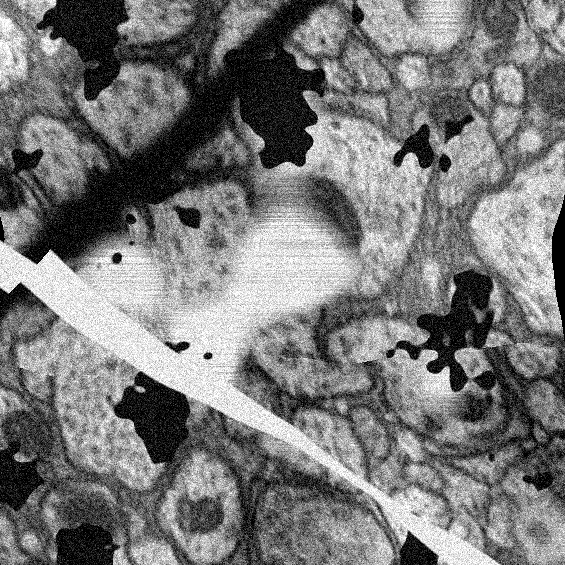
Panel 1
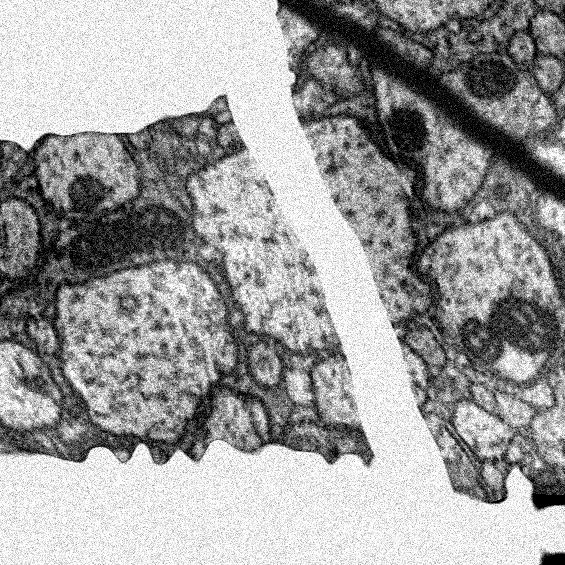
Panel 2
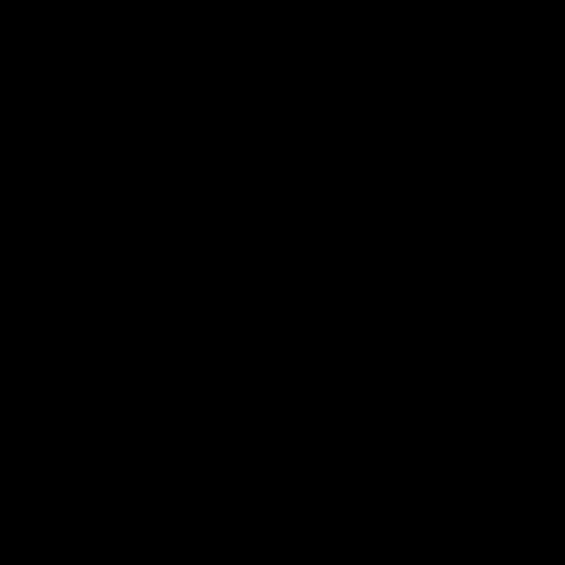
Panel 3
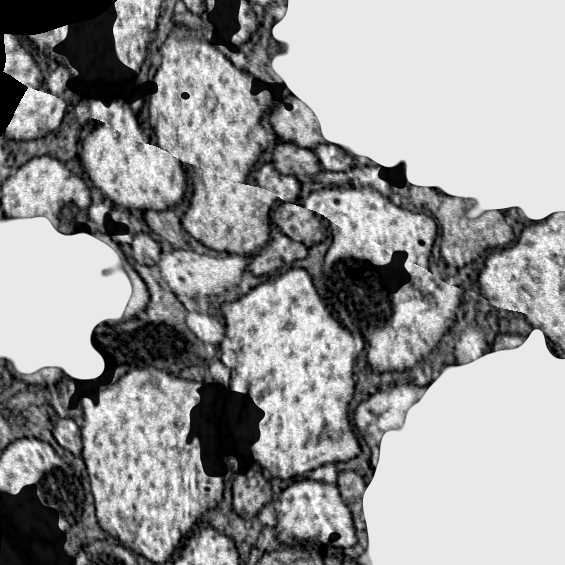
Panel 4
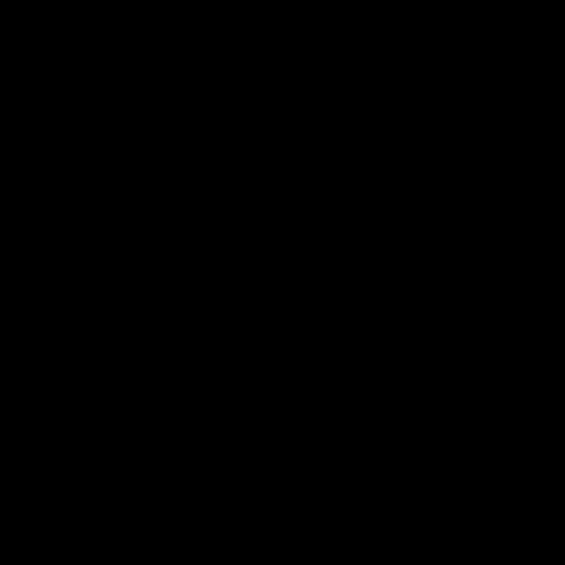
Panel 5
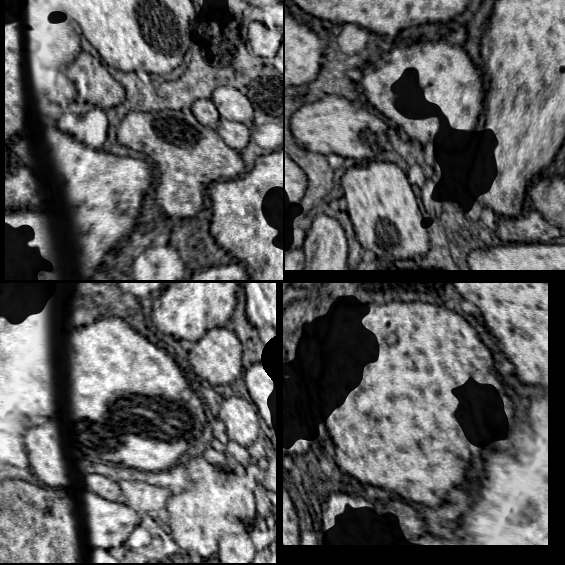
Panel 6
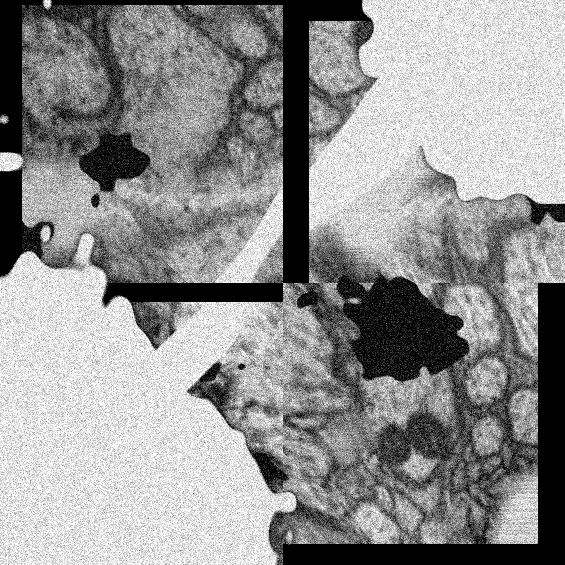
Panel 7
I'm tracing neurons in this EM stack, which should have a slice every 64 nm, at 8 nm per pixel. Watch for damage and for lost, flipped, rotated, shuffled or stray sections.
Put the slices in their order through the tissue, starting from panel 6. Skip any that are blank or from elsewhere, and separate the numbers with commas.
6, 2, 7, 1, 4

